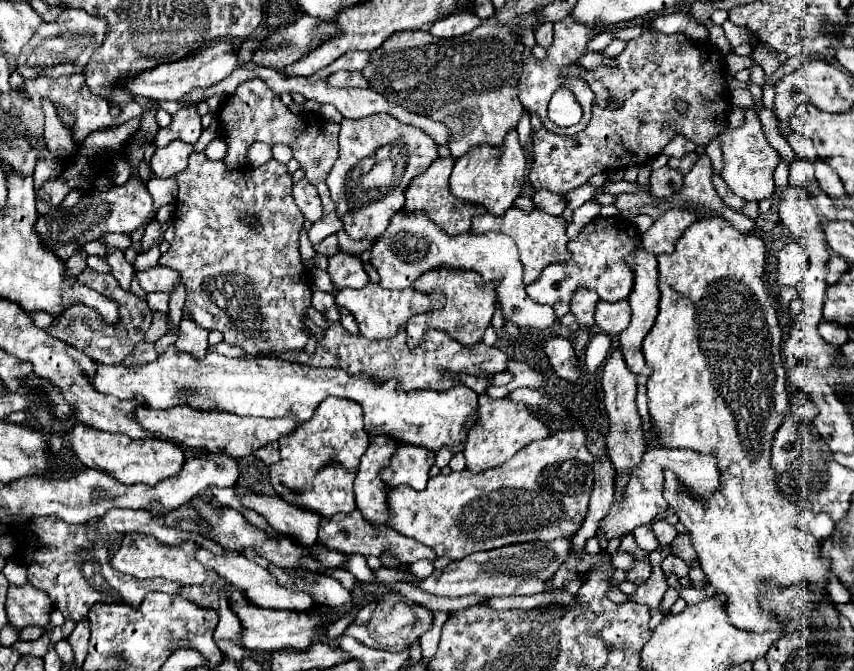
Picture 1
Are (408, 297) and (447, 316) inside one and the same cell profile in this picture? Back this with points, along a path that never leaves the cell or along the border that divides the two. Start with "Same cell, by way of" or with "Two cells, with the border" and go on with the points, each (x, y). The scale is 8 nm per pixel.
Two cells, with the border (405, 330), (410, 319), (418, 315), (425, 315), (427, 312), (440, 310), (446, 302), (445, 297), (441, 293), (422, 293), (413, 287)

